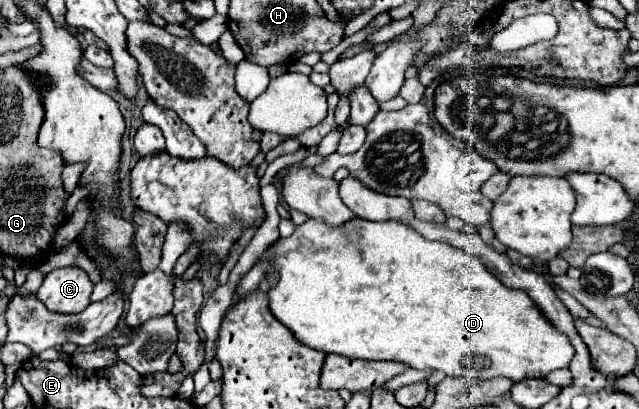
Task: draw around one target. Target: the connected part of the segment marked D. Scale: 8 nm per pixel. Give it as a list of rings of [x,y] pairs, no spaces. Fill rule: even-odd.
[[[308,219],[302,225],[296,227],[296,231],[286,237],[286,239],[278,239],[276,243],[272,243],[262,255],[260,259],[252,265],[252,269],[248,273],[244,273],[236,285],[234,291],[234,301],[240,301],[244,297],[248,297],[250,293],[256,293],[260,289],[260,283],[268,279],[268,269],[274,269],[278,273],[278,281],[274,287],[270,287],[268,295],[268,303],[270,303],[270,311],[272,315],[276,315],[276,319],[286,325],[296,341],[300,341],[302,345],[310,347],[310,349],[318,349],[324,353],[336,353],[342,357],[356,357],[356,359],[376,359],[376,361],[400,361],[406,363],[414,369],[438,369],[444,371],[446,375],[458,375],[458,377],[466,377],[470,381],[474,379],[492,379],[492,377],[510,377],[512,381],[522,381],[528,377],[546,377],[550,371],[554,369],[562,369],[568,367],[574,347],[570,345],[568,337],[564,333],[558,333],[546,319],[544,315],[538,311],[538,307],[532,303],[532,299],[518,289],[510,289],[506,285],[502,285],[482,263],[480,259],[476,259],[474,255],[464,253],[462,249],[450,247],[448,243],[440,243],[440,241],[428,241],[424,237],[420,237],[420,233],[416,233],[414,229],[410,229],[408,225],[400,223],[400,221],[386,221],[386,223],[372,223],[366,219],[352,219],[348,223],[344,223],[342,227],[336,229],[328,229],[322,221],[316,219]]]

